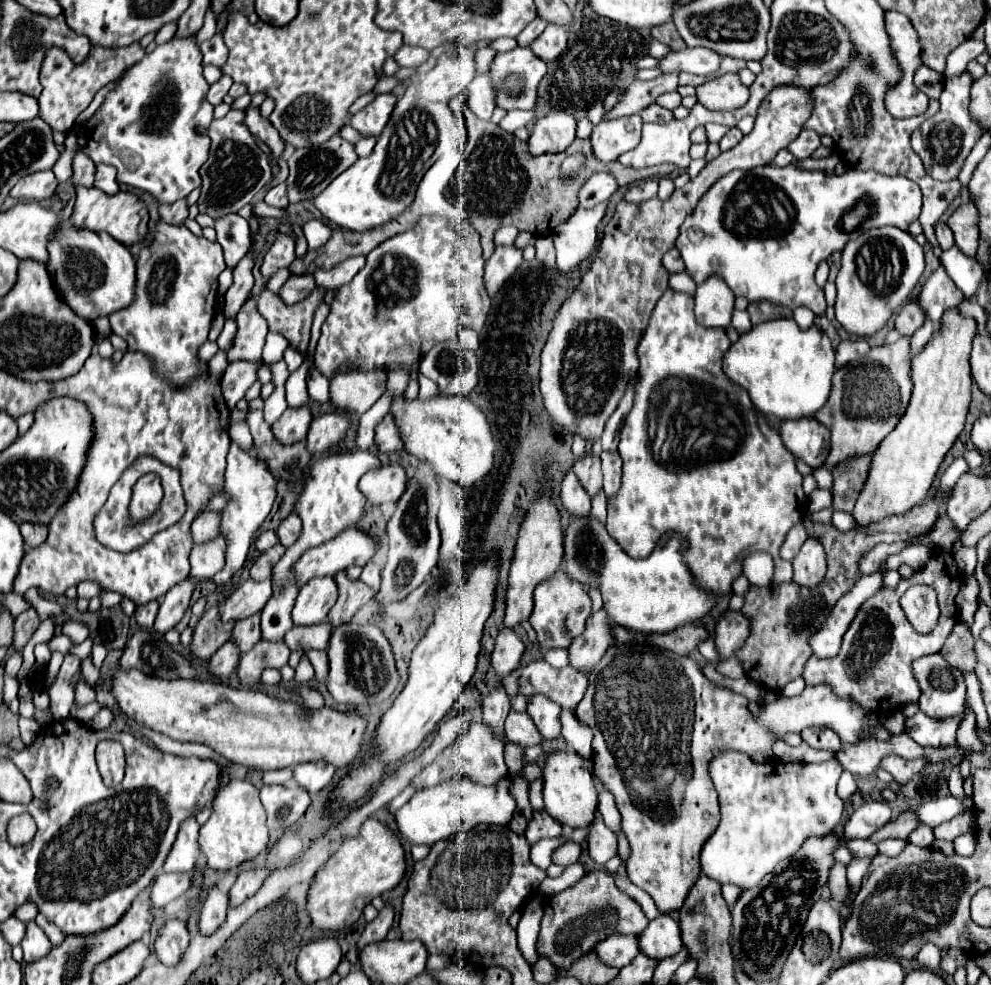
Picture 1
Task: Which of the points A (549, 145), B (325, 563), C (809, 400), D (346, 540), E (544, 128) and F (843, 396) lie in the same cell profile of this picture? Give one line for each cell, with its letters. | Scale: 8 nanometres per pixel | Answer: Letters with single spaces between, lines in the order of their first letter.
A E
B D
C
F

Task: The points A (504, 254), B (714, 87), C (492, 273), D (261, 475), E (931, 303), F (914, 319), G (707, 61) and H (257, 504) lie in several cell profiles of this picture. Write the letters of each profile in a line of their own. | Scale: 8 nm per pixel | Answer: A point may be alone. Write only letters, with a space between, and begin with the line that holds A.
A C
B
D H
E
F
G

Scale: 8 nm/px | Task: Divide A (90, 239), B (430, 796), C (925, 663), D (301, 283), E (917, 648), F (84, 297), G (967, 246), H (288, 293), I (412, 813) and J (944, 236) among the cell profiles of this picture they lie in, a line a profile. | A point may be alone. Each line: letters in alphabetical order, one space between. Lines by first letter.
A F
B I
C
D H
E
G
J

